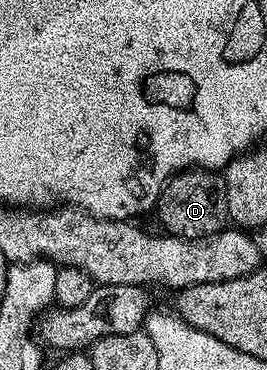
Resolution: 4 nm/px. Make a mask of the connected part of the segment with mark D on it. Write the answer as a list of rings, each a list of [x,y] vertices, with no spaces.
[[[192,167],[175,174],[163,186],[159,196],[157,214],[159,213],[159,221],[167,228],[164,230],[170,236],[183,237],[187,241],[202,241],[203,238],[211,237],[228,228],[228,207],[229,199],[222,172]]]

